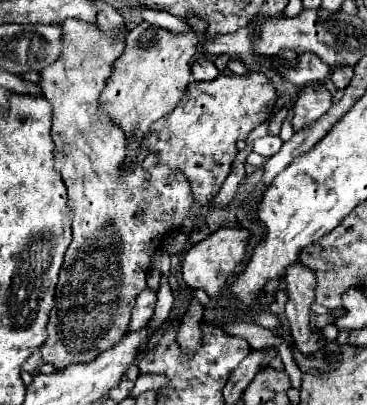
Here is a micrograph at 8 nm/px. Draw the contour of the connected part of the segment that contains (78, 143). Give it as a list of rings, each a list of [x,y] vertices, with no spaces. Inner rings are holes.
[[[67,20],[67,22],[59,24],[59,26],[63,30],[63,54],[53,66],[47,66],[41,72],[41,76],[43,76],[41,88],[43,88],[43,96],[53,106],[53,130],[51,132],[53,132],[53,142],[55,142],[55,170],[61,174],[61,178],[63,178],[67,190],[69,190],[69,206],[75,212],[75,218],[73,218],[73,242],[65,252],[65,262],[63,262],[63,268],[59,272],[59,282],[57,282],[57,292],[55,292],[55,306],[53,306],[53,310],[49,314],[47,342],[41,348],[41,356],[43,356],[43,362],[53,364],[55,368],[65,368],[65,366],[71,366],[75,362],[89,362],[91,358],[97,358],[103,350],[109,350],[111,346],[115,346],[115,342],[119,342],[119,338],[123,338],[123,334],[127,334],[127,322],[131,318],[131,310],[135,306],[135,298],[137,298],[139,292],[143,292],[147,288],[145,276],[147,276],[147,270],[151,268],[151,260],[155,256],[155,250],[161,248],[165,234],[169,234],[169,232],[173,232],[173,230],[183,226],[183,222],[189,218],[189,212],[191,212],[191,206],[195,204],[195,200],[193,200],[193,194],[191,194],[191,186],[189,186],[189,182],[187,182],[187,178],[183,176],[181,170],[173,170],[169,166],[155,166],[151,172],[145,172],[141,168],[141,164],[135,164],[133,168],[125,166],[125,160],[127,160],[127,146],[125,146],[127,144],[127,136],[117,124],[113,124],[109,114],[101,112],[101,102],[99,102],[99,94],[101,94],[103,86],[107,84],[107,78],[111,76],[113,62],[119,58],[119,54],[123,52],[125,44],[123,42],[115,42],[115,38],[111,38],[111,34],[103,34],[101,36],[99,28],[97,26],[89,26],[87,22]]]

